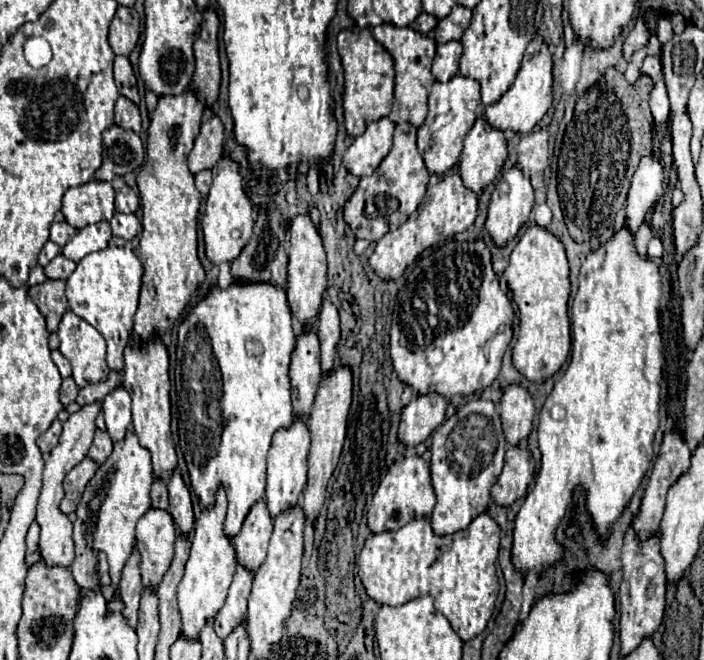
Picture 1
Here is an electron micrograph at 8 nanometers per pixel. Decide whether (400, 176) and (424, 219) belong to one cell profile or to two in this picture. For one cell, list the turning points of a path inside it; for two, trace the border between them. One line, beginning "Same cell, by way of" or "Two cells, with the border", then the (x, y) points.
Two cells, with the border (376, 244), (386, 233), (399, 229), (417, 212), (418, 207), (426, 196), (428, 186)

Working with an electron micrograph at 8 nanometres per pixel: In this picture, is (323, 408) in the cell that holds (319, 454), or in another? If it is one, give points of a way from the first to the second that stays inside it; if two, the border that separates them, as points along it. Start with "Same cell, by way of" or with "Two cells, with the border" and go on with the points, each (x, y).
Same cell, by way of (322, 431)

